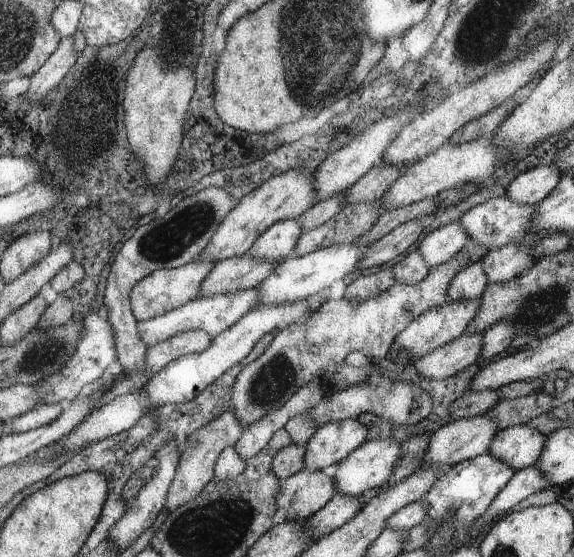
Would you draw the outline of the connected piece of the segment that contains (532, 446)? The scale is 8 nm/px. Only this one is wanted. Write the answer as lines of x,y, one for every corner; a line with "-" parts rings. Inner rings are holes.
527,424
500,430
491,444
489,454
500,458
516,471
535,465
540,460
548,438

